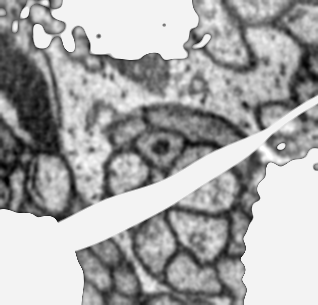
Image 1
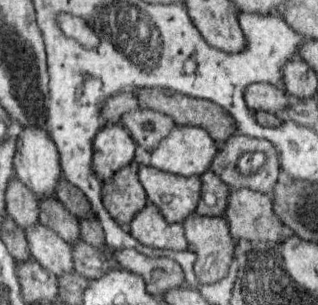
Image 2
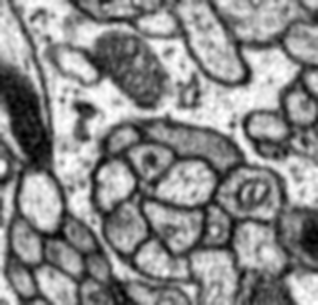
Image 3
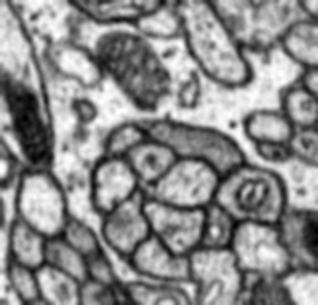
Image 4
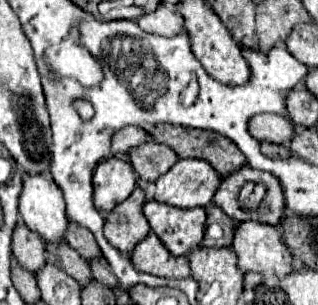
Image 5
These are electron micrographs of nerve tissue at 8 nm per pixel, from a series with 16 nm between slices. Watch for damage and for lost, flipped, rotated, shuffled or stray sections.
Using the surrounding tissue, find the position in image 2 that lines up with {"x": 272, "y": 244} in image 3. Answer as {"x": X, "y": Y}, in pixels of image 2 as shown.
{"x": 268, "y": 215}

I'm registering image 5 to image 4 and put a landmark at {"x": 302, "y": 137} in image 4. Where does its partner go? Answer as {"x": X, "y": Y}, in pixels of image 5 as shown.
{"x": 302, "y": 137}

